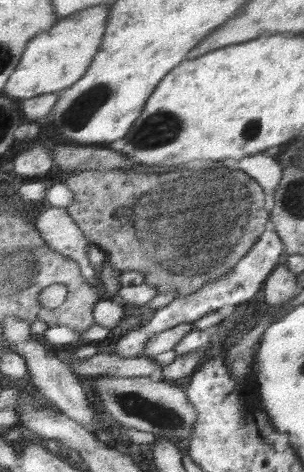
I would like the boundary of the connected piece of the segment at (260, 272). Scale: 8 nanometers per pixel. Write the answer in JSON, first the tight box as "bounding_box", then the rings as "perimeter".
{"bounding_box":[115,231,287,359],"perimeter":[[[266,231],[261,234],[260,240],[253,246],[250,253],[231,272],[225,274],[225,276],[219,276],[216,282],[210,282],[210,284],[199,288],[197,292],[193,292],[189,296],[184,298],[176,297],[168,305],[156,310],[153,318],[146,324],[136,328],[136,330],[128,331],[115,342],[115,354],[125,359],[142,358],[145,345],[149,342],[151,336],[165,332],[165,330],[182,323],[193,323],[202,316],[210,314],[210,312],[216,312],[222,306],[236,307],[244,302],[254,302],[254,298],[258,298],[258,294],[262,294],[262,290],[265,289],[266,281],[269,280],[273,270],[286,262],[287,254],[285,251],[286,248],[282,242],[282,237],[276,231]]]}

